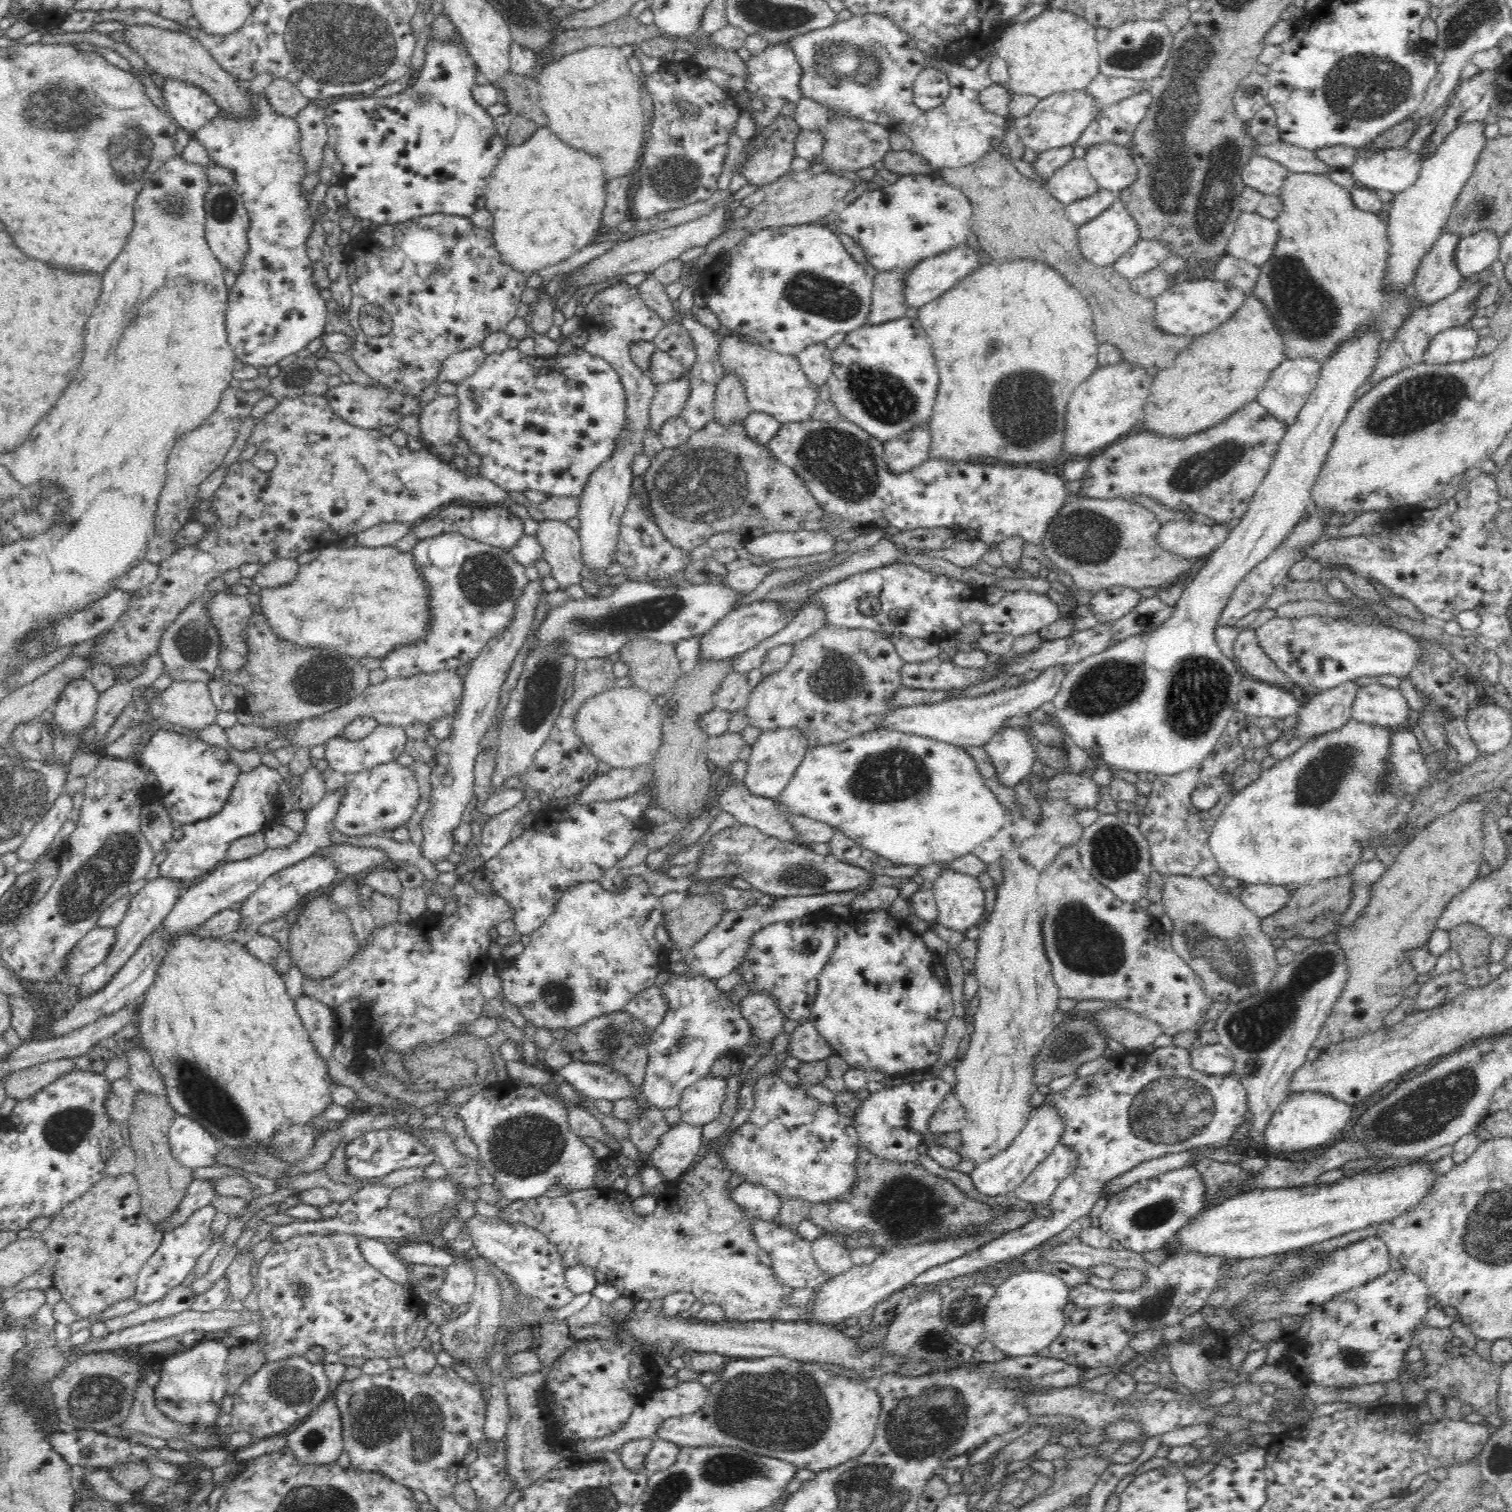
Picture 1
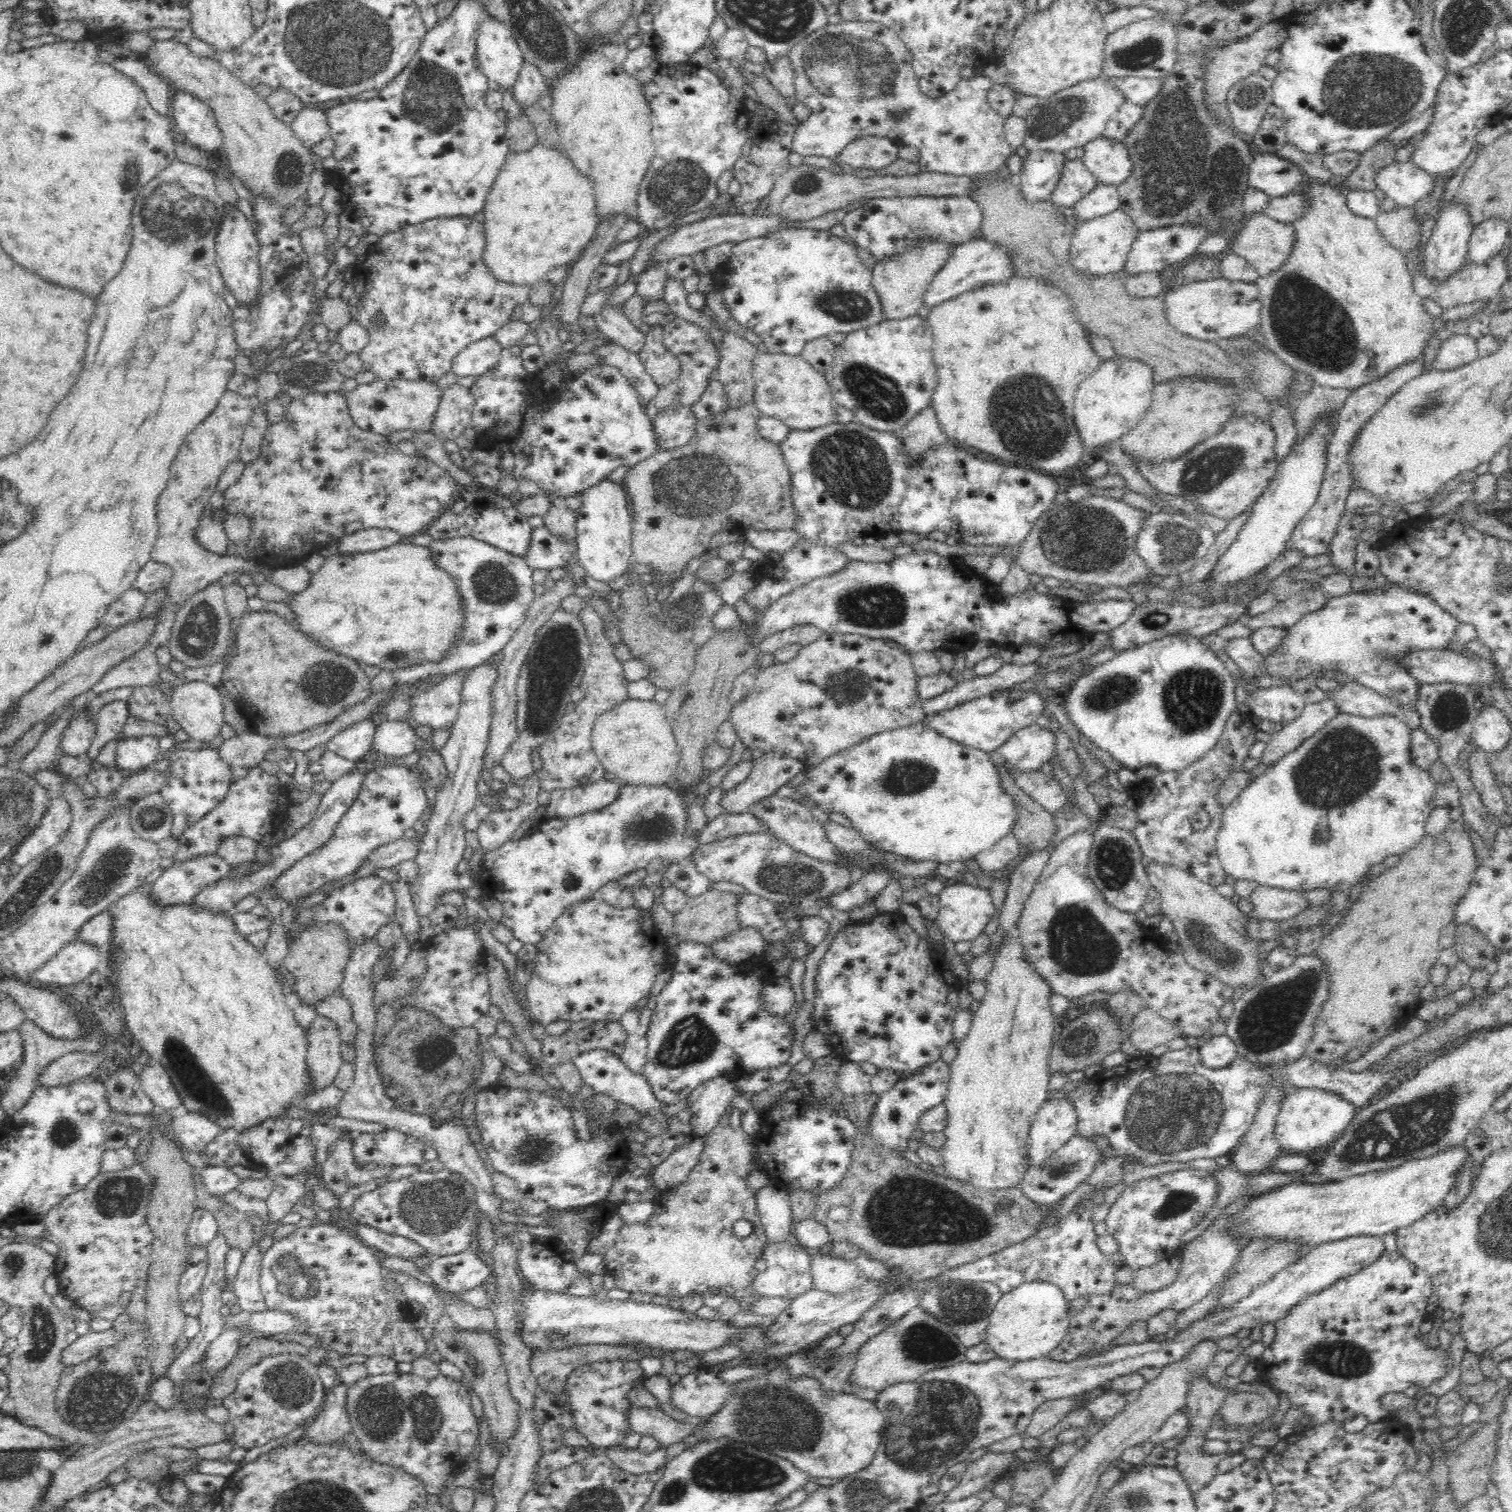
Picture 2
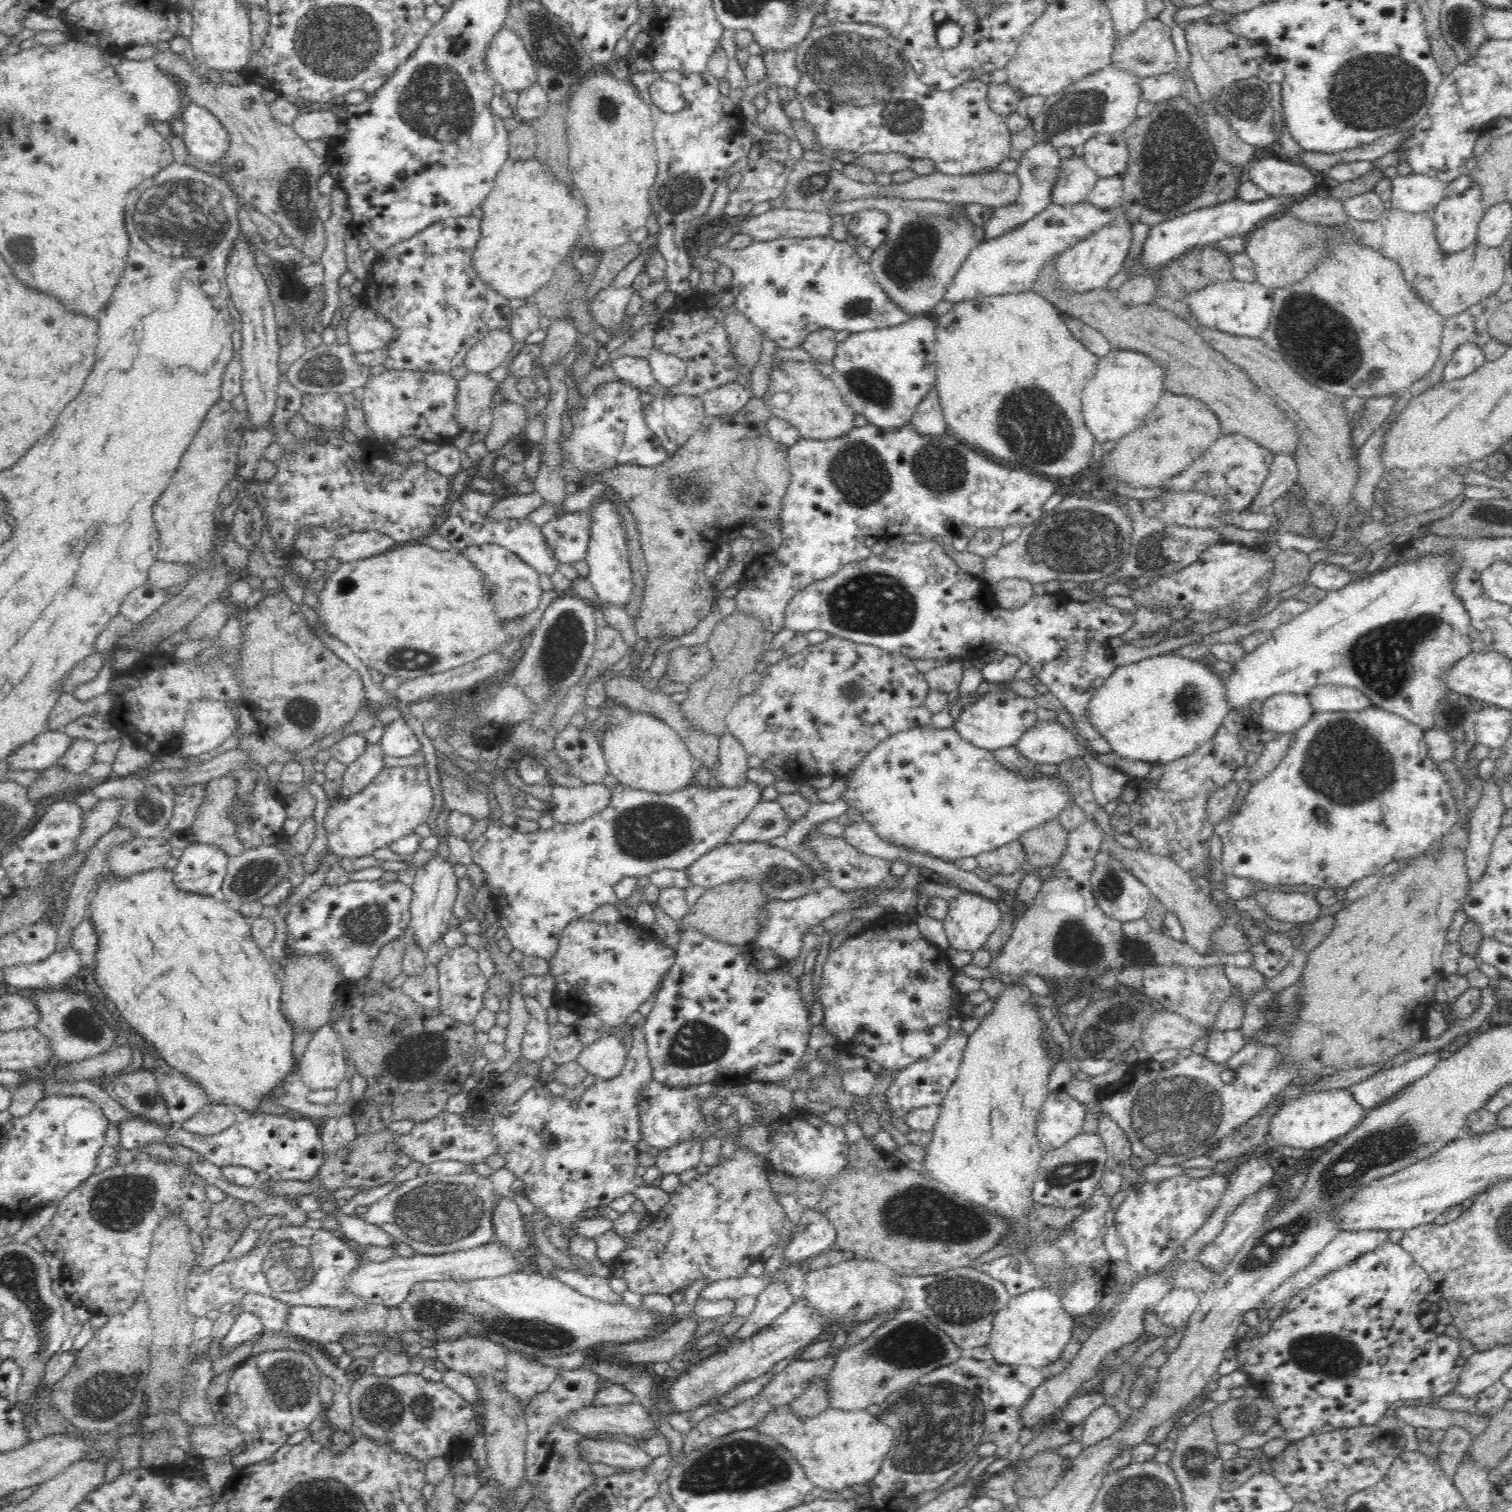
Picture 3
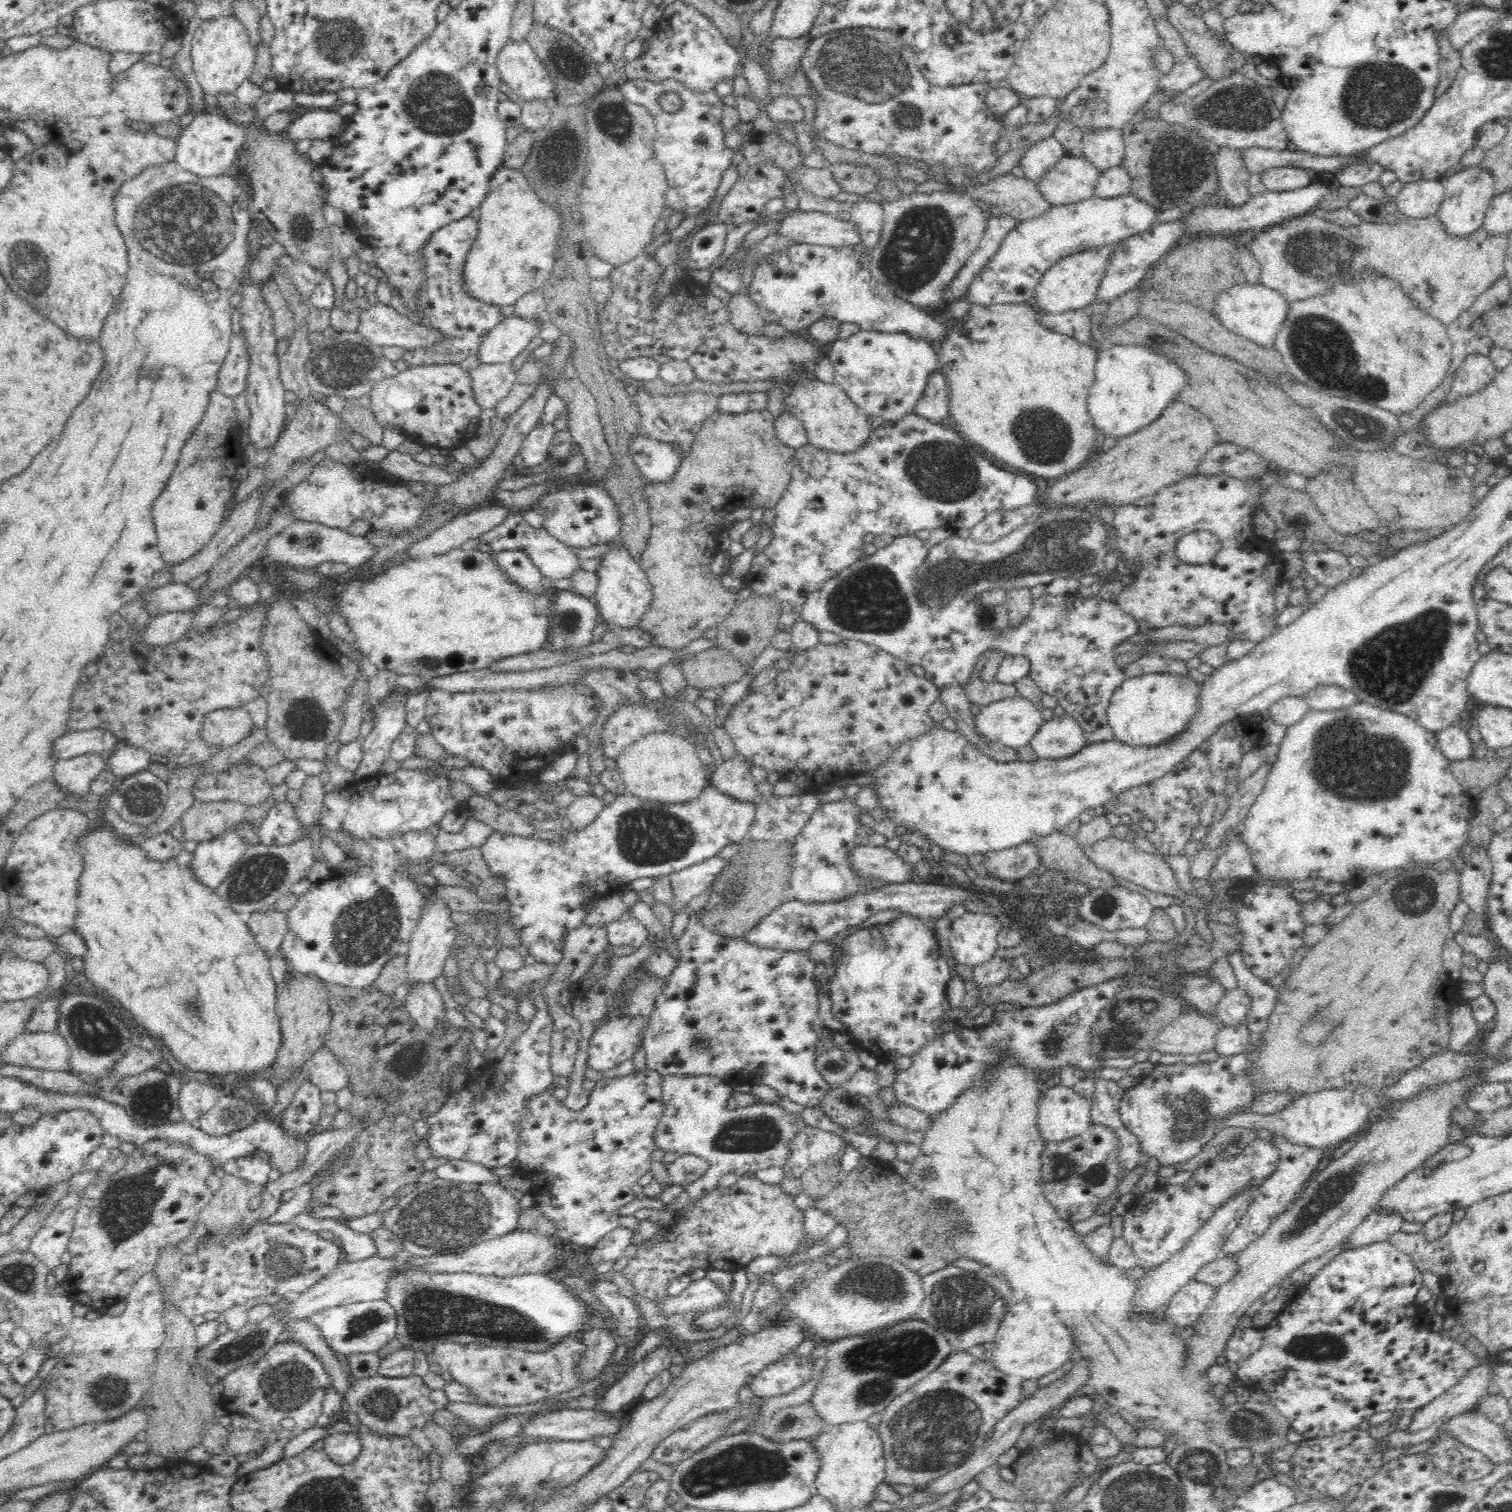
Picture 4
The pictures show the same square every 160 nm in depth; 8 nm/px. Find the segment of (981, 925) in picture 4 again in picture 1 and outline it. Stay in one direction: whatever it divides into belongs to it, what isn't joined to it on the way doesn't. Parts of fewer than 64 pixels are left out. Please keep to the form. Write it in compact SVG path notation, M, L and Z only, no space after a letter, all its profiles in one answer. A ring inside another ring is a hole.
M944 870L933 883L932 892L938 908L938 923L952 931L966 933L984 914L985 890L980 886L977 878L964 875L958 870Z

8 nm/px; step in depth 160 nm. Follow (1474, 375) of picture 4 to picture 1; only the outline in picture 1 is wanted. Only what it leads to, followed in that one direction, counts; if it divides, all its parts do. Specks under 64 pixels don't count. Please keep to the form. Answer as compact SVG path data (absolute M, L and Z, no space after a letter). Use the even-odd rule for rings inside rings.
M1454 327L1436 334L1424 354L1428 364L1464 362L1478 356L1479 336L1472 328Z

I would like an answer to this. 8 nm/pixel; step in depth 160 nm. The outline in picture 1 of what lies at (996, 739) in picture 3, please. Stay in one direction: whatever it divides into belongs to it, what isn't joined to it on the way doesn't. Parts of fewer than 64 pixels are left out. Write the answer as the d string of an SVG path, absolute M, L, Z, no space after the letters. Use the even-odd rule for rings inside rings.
M1056 664L1042 670L1035 679L1016 687L1001 688L977 697L960 697L934 702L934 704L900 706L880 722L880 727L940 740L959 747L983 747L996 732L1001 730L1008 718L1026 717L1034 710L1038 710L1042 704L1053 702L1067 671L1066 664Z

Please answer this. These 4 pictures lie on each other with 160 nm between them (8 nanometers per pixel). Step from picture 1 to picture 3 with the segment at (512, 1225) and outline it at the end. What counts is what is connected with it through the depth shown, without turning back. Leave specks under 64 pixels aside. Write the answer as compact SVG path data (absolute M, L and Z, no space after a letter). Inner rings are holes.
M555 1266L555 1271L550 1277L558 1279L560 1282L567 1284L570 1288L576 1290L580 1294L595 1298L602 1302L610 1304L623 1302L622 1295L614 1292L610 1287L610 1279L601 1276L584 1275L573 1270L562 1270Z

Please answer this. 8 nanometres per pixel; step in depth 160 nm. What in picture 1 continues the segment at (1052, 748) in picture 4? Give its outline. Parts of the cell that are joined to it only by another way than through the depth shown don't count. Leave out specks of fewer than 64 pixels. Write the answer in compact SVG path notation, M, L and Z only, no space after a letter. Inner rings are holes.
M1022 727L1001 729L983 747L996 767L998 781L1010 788L1026 779L1039 756Z

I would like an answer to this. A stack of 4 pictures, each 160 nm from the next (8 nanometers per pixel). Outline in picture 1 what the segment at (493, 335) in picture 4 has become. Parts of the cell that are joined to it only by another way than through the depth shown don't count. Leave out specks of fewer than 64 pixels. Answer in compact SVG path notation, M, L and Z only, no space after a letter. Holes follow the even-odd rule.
M478 345L462 352L452 354L450 358L444 360L440 375L437 378L437 384L450 382L459 384L465 378L473 376L473 373L484 364L487 354L484 353L484 347Z

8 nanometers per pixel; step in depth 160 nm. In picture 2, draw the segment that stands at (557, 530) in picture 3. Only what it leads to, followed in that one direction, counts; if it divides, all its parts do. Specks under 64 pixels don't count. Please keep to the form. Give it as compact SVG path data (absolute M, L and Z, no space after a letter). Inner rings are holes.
M542 526L533 529L528 554L524 559L534 570L544 568L550 571L564 567L572 556L577 556L577 539L562 539Z

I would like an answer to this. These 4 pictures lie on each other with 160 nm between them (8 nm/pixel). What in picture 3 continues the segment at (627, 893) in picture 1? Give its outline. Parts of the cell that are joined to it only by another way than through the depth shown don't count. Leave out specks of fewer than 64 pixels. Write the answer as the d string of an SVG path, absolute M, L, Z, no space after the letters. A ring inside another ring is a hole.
M590 918L574 920L564 930L558 952L550 960L549 973L556 979L556 991L553 1003L556 1007L566 1007L577 1015L594 1014L606 1026L627 1024L637 1017L637 1011L656 990L659 990L660 980L675 963L675 950L661 945L652 938L647 928L638 926L634 920L625 919L616 923L592 923Z

